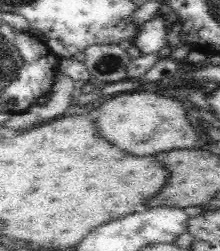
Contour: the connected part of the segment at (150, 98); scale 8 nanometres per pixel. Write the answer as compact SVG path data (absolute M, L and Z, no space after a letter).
M145 89L140 92L124 92L94 110L94 122L100 138L124 149L126 153L146 157L172 149L194 149L198 145L198 131L192 127L186 111L177 98L166 90Z

